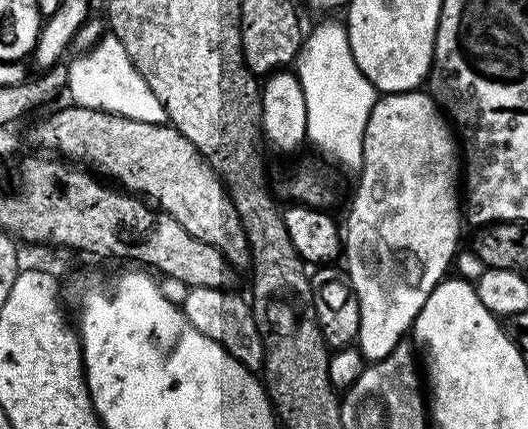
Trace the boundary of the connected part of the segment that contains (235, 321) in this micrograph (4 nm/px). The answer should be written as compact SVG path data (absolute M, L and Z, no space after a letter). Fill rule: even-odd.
M192 287L183 301L183 309L187 320L203 336L215 340L232 358L238 358L245 363L246 368L257 372L262 369L265 360L265 342L261 338L261 326L253 316L253 306L246 303L237 294L229 294L228 289L216 290L215 288Z

